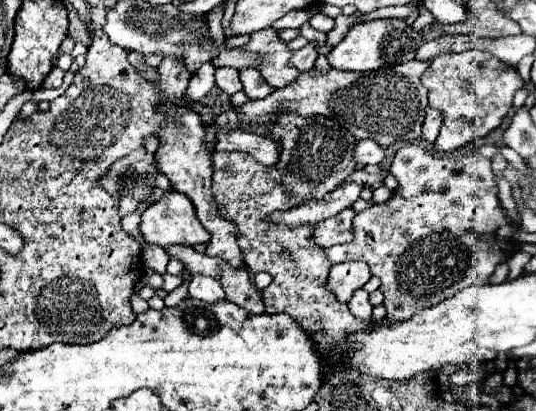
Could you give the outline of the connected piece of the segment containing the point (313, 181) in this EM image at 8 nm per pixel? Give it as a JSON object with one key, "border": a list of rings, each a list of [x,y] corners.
{"border":[[[280,112],[280,118],[276,124],[270,126],[270,136],[280,144],[282,152],[280,152],[280,162],[272,168],[262,166],[260,162],[256,162],[250,154],[244,152],[212,152],[212,168],[214,168],[214,176],[212,176],[212,194],[214,200],[218,204],[220,216],[224,216],[226,220],[236,224],[238,230],[238,246],[242,250],[242,258],[244,264],[250,272],[268,272],[274,280],[268,288],[262,290],[262,300],[266,306],[268,314],[290,314],[300,326],[304,326],[304,330],[310,332],[310,338],[316,342],[316,348],[328,358],[330,364],[338,362],[338,352],[346,348],[346,338],[352,332],[358,330],[370,330],[374,326],[374,322],[364,322],[358,320],[350,314],[346,304],[336,302],[336,296],[326,288],[326,278],[328,278],[328,270],[330,270],[330,262],[324,256],[322,248],[316,246],[316,242],[312,242],[312,226],[300,226],[300,228],[288,228],[284,224],[272,224],[266,222],[264,218],[268,214],[272,214],[274,210],[288,210],[294,208],[302,202],[308,200],[320,200],[324,198],[324,194],[336,190],[356,168],[354,162],[354,144],[356,138],[342,128],[340,124],[332,122],[330,118],[324,116],[310,116],[310,118],[302,118],[294,112]]]}

